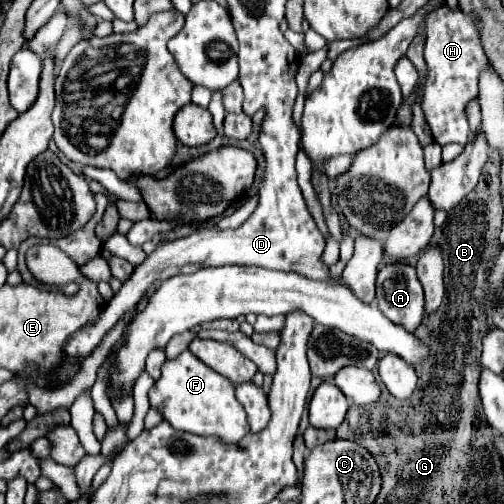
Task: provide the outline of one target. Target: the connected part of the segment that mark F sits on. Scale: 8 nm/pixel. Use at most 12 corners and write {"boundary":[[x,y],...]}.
{"boundary":[[183,351],[149,403],[177,431],[239,443],[235,385]]}

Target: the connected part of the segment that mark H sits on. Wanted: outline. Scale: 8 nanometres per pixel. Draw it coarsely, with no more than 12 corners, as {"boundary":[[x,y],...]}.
{"boundary":[[479,17],[425,21],[421,107],[439,145],[469,143],[467,105],[489,67]]}

